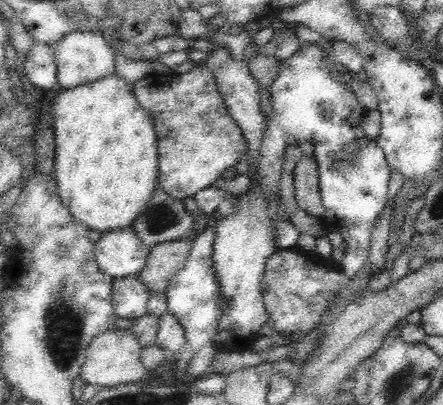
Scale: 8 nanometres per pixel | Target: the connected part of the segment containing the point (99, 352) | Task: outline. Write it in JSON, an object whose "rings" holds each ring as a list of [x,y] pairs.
{"rings":[[[116,328],[96,336],[88,344],[87,356],[80,369],[80,376],[85,384],[94,384],[100,388],[115,387],[118,384],[128,384],[142,380],[149,372],[140,362],[142,345],[134,332],[128,329]]]}

